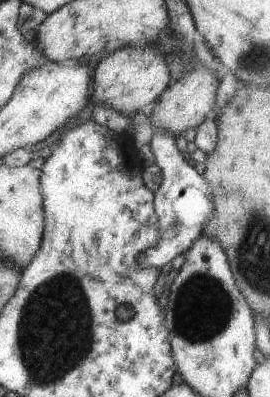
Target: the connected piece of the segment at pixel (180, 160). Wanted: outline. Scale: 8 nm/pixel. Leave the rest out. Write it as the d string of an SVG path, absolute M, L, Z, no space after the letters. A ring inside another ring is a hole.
M155 132L150 147L163 176L161 186L154 193L154 209L158 216L160 239L157 246L147 249L139 256L139 263L143 268L164 270L178 255L187 252L202 235L208 219L214 213L214 203L212 188L179 152L175 136L168 132Z

